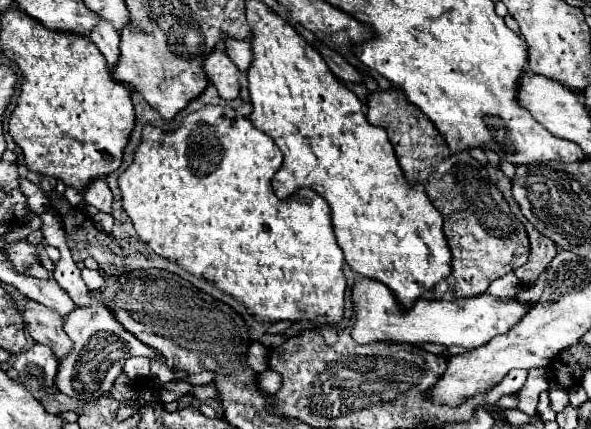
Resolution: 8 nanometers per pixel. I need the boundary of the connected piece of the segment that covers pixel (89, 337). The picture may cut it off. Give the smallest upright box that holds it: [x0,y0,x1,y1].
[57,297,161,399]

